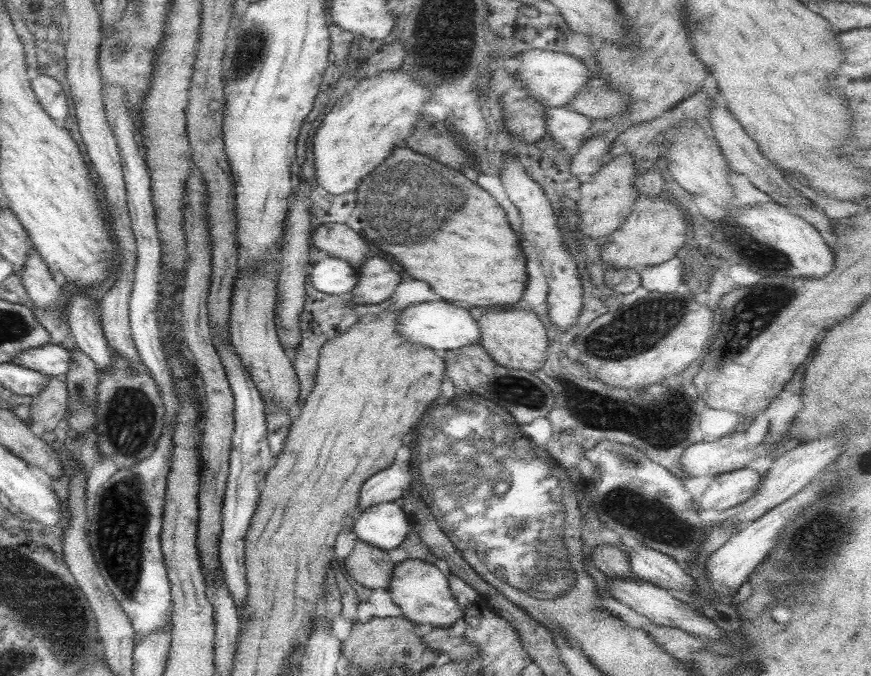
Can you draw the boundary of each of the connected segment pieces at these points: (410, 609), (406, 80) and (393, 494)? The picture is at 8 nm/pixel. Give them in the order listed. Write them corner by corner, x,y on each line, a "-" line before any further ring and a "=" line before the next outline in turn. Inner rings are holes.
410,530
398,548
405,552
407,559
394,563
386,590
391,602
401,610
401,617
415,625
429,624
432,628
446,628
462,618
463,610
455,602
446,577
432,565
436,557
423,547
419,537
=
390,42
389,44
382,45
380,49
374,53
372,56
369,56
367,59
354,69
354,76
357,78
357,81
353,83
353,86
347,90
344,95
338,98
335,101
335,104
332,108
325,114
323,120
319,123
319,126
316,127
315,132
313,133
313,142
311,142
311,152
313,156
312,165
313,165
313,174
315,177
316,185
319,188
322,188
324,192
337,196
338,194
345,194
347,192
355,191
356,186
360,183
360,180
366,175
369,174
380,162
383,162
391,152
393,147
399,147
402,145
404,138
413,130
413,125
417,122
419,115
421,115
421,105
424,102
427,102
429,91
424,87
415,82
412,76
409,76
406,72
400,70
400,66
403,60
403,46
399,42
-
368,68
375,70
373,75
368,74
=
393,461
387,468
372,474
360,486
355,514
368,506
394,501
402,496
404,490
408,490
411,482
409,463

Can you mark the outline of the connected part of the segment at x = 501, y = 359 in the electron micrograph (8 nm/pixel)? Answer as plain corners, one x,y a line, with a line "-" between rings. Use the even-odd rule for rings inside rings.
489,307
476,321
479,325
478,345
499,365
515,370
533,372
542,366
547,348
546,330
539,317
519,307

